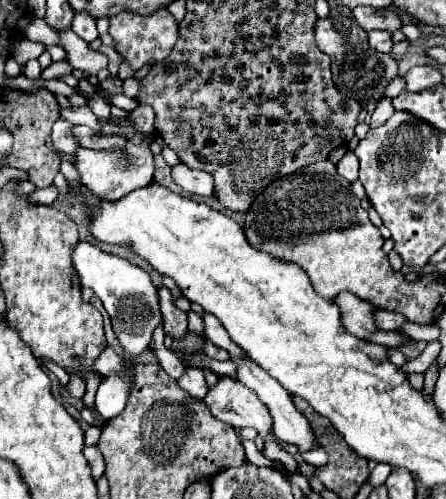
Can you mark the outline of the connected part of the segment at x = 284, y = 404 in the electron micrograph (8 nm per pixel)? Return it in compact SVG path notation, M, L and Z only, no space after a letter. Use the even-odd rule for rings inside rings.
M241 356L241 358L233 360L233 364L237 366L235 380L239 380L239 382L243 382L247 388L251 388L251 390L261 398L261 402L269 408L269 412L271 412L271 416L273 416L273 422L275 422L275 426L273 426L275 436L277 436L279 440L283 440L283 442L297 444L301 452L313 450L313 448L315 448L313 432L311 432L311 428L309 428L309 424L307 424L307 418L301 416L301 412L293 406L291 394L289 394L275 378L271 378L259 364L255 364L253 360L249 360L249 356Z

